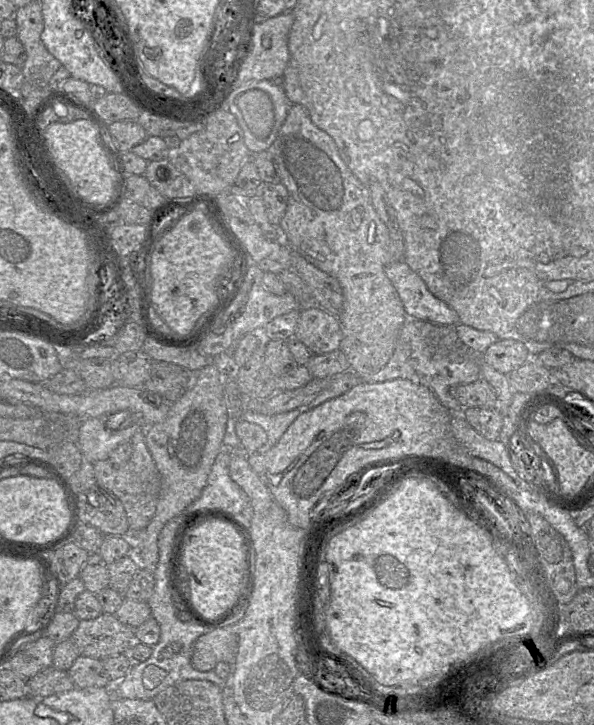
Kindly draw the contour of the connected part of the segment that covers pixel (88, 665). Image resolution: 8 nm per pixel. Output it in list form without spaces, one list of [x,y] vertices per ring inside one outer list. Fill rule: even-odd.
[[[82,655],[76,658],[68,673],[78,688],[108,687],[111,681],[102,660]]]

